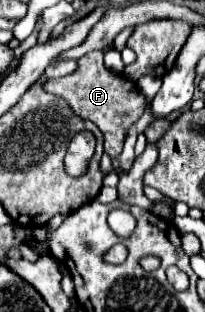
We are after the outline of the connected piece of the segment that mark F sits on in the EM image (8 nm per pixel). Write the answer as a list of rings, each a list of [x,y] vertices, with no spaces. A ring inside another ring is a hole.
[[[102,50],[88,52],[84,58],[78,60],[76,72],[68,74],[64,78],[46,80],[42,84],[42,88],[58,98],[64,98],[76,116],[98,124],[98,128],[104,134],[104,152],[112,160],[116,160],[120,156],[128,128],[142,116],[142,112],[148,106],[148,100],[144,98],[144,94],[140,94],[140,90],[136,88],[136,84],[132,80],[124,78],[122,74],[112,74],[110,70],[106,70]],[[104,120],[106,120],[106,126],[104,126]]]

